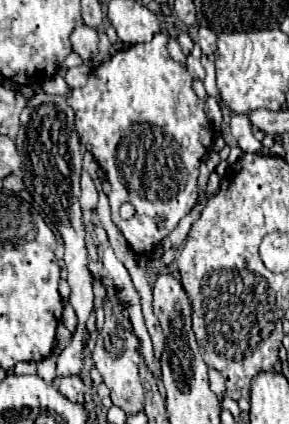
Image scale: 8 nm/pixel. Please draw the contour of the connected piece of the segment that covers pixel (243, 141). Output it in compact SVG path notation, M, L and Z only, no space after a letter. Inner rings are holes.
M229 111L229 123L231 123L231 133L233 133L233 137L237 139L239 147L241 147L245 153L269 155L269 151L261 145L261 141L257 141L257 139L253 137L253 127L251 127L251 123L247 121L245 115L239 115L239 113Z

